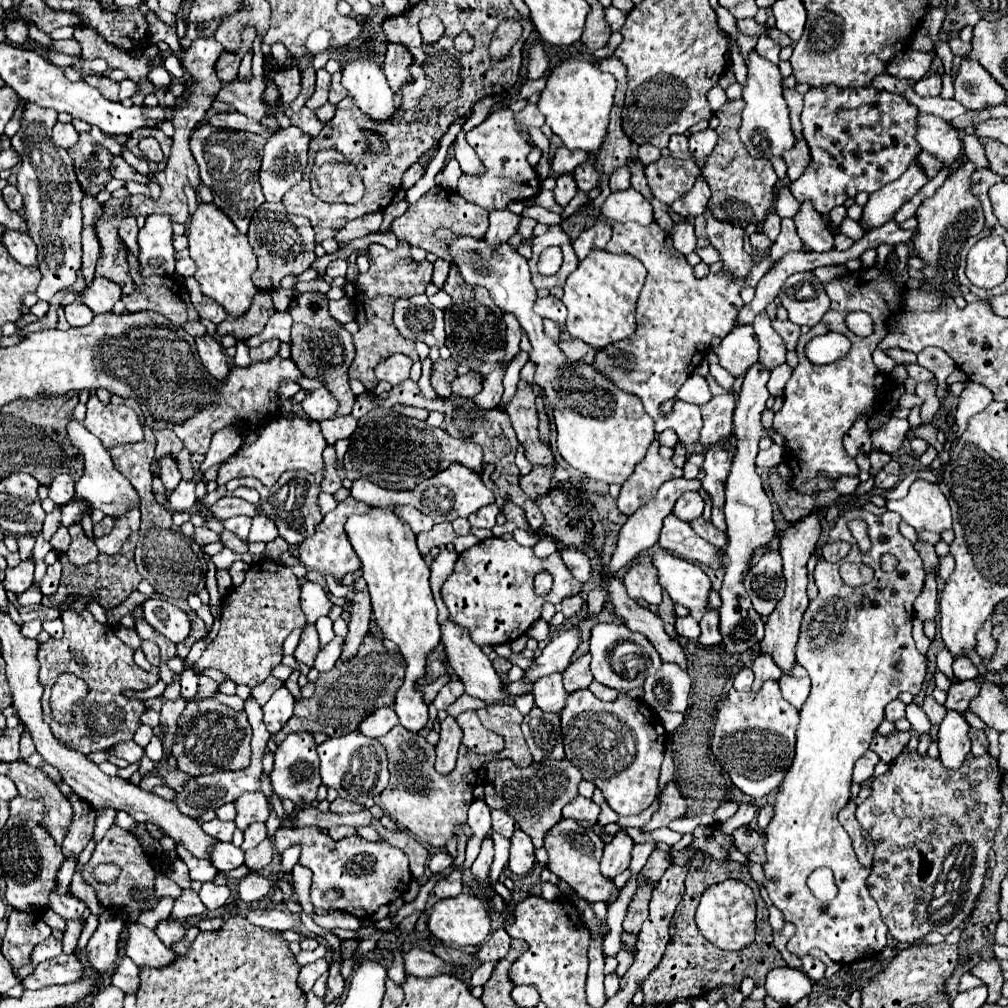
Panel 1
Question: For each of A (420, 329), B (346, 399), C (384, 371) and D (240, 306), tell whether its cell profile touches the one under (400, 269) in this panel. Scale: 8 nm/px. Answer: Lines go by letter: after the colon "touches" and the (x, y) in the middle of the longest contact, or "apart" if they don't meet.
A: touches (393, 315)
B: touches (354, 356)
C: touches (387, 357)
D: apart

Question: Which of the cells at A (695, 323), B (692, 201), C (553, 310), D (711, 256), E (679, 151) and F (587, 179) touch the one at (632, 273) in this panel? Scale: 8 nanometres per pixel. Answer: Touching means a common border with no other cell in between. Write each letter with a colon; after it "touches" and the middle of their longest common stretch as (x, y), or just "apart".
A: touches (638, 296)
B: apart
C: touches (565, 310)
D: apart
E: apart
F: apart

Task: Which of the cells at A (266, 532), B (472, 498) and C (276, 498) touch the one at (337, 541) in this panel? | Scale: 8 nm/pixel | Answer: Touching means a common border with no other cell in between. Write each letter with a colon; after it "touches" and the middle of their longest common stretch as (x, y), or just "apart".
A: apart
B: touches (360, 500)
C: touches (312, 534)

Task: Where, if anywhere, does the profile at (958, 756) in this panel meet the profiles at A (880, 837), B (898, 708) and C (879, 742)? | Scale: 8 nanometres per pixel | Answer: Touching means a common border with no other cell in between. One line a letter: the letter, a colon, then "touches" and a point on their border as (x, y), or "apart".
A: touches (948, 768)
B: apart
C: apart

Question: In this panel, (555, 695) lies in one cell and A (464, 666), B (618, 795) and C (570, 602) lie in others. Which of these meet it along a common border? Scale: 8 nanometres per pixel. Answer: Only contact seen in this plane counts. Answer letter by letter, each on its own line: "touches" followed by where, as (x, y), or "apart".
A: touches (533, 698)
B: touches (564, 703)
C: apart

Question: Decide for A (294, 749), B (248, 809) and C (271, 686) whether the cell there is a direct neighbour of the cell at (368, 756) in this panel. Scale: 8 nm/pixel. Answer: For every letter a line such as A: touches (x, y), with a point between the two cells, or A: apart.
A: touches (318, 764)
B: apart
C: apart

